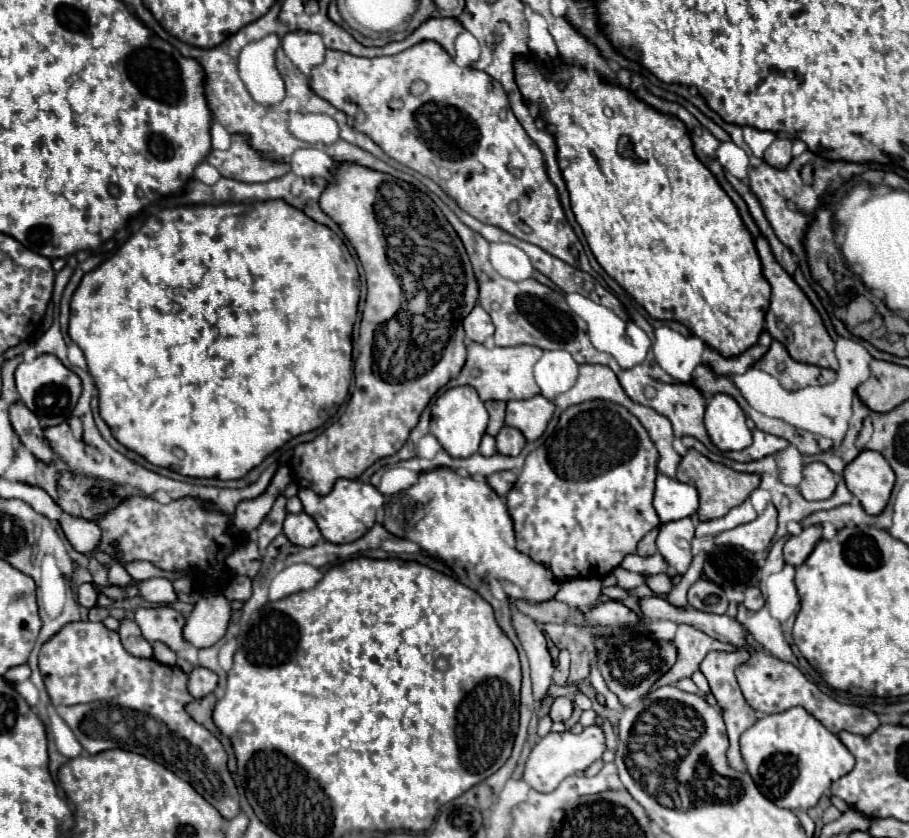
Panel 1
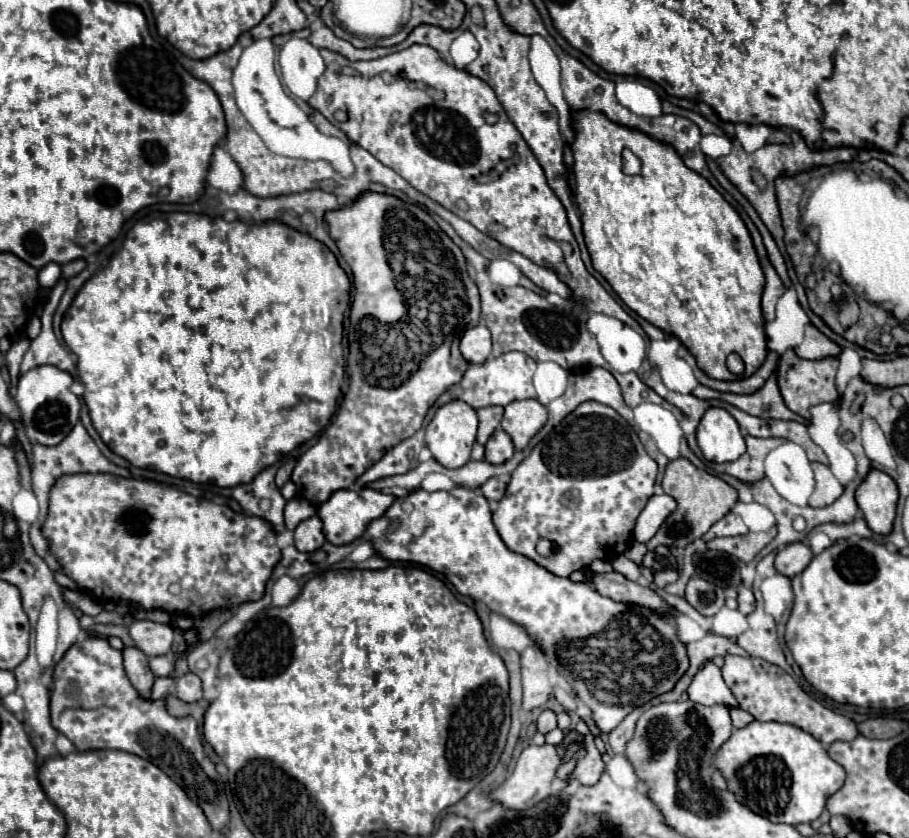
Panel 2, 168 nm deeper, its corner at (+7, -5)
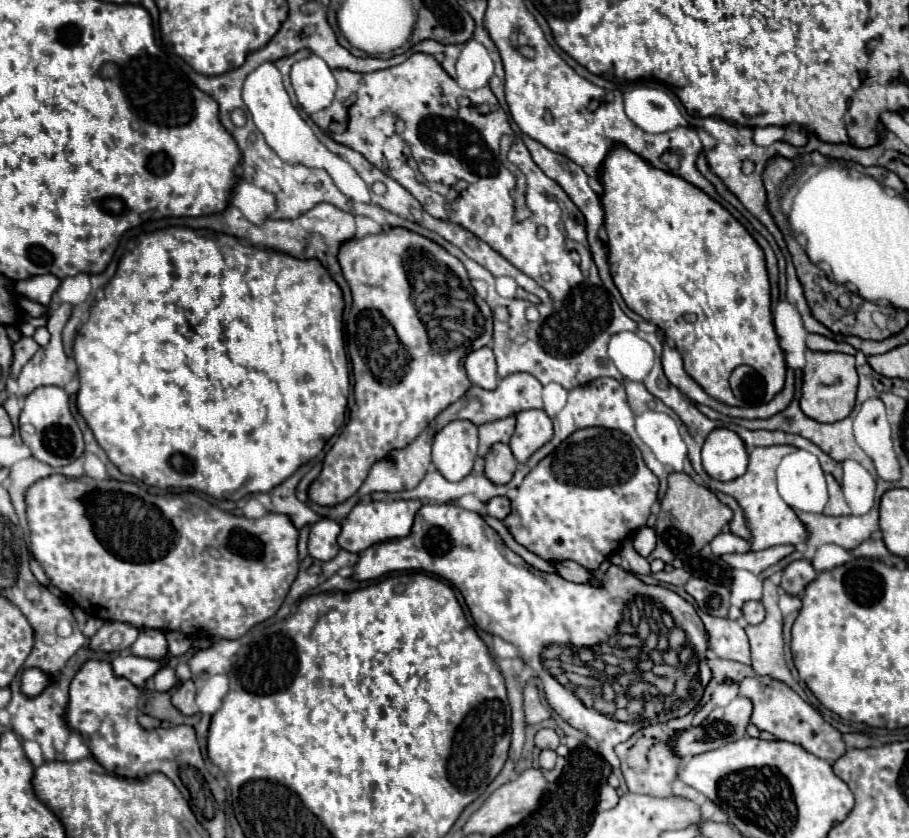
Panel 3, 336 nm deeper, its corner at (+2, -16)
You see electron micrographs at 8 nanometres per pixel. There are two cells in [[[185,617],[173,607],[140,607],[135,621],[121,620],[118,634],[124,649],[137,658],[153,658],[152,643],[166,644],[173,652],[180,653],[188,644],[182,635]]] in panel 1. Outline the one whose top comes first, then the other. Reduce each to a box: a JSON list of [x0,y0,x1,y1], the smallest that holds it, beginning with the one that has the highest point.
[[135,605,188,654],[118,620,153,658]]

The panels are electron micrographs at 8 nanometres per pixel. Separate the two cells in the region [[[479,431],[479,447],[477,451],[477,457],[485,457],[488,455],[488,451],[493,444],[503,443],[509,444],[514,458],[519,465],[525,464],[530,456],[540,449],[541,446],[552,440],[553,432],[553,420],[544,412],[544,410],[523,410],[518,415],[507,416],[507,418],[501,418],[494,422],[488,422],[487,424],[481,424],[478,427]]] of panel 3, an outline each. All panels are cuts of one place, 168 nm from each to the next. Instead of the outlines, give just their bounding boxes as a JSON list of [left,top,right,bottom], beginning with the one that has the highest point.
[[509,410,553,465],[477,416,516,457]]

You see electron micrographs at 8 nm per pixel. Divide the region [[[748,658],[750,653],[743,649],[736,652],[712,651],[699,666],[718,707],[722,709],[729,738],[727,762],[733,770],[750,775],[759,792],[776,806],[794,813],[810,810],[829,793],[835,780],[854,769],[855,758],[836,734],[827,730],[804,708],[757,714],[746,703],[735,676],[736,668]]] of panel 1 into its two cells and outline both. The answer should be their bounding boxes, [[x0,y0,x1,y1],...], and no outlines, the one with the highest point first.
[[699,649,758,773],[740,707,855,812]]

